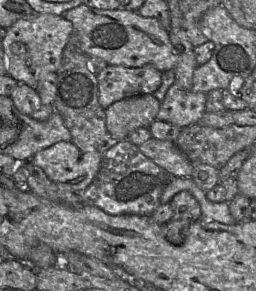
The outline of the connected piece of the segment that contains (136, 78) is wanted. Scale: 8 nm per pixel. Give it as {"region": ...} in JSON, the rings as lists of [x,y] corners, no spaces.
{"region":[[[108,65],[97,74],[98,99],[102,108],[122,99],[153,94],[162,83],[162,72],[153,66]]]}

